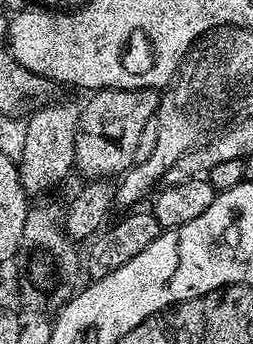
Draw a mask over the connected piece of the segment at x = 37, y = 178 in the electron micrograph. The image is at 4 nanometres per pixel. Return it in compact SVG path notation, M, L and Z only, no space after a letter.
M54 100L48 106L28 115L25 127L27 136L23 143L23 156L17 163L19 180L26 195L41 196L44 190L53 190L75 166L75 132L79 124L81 106L73 102Z

